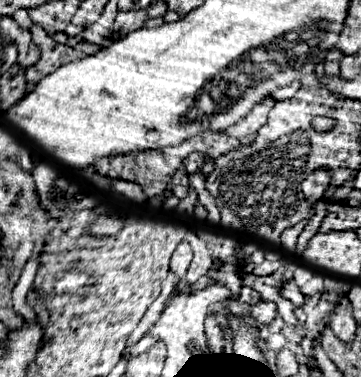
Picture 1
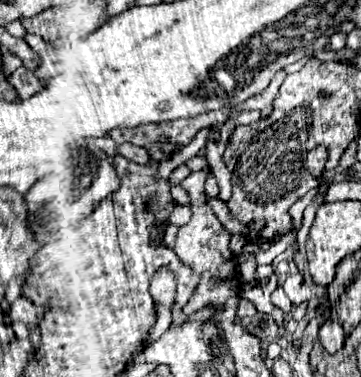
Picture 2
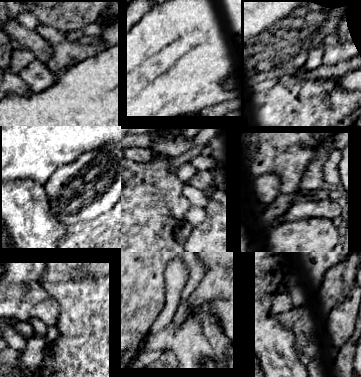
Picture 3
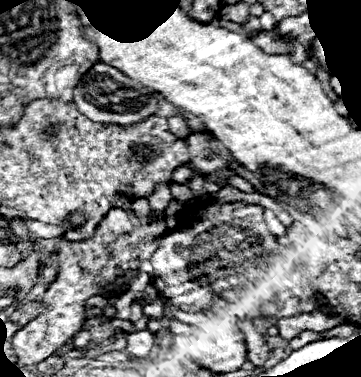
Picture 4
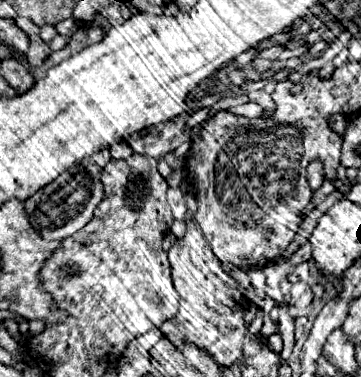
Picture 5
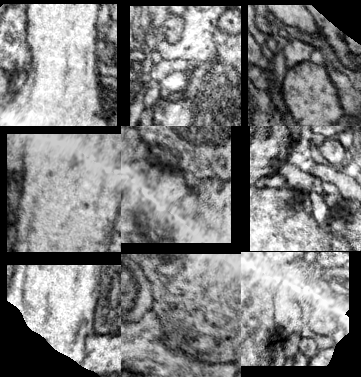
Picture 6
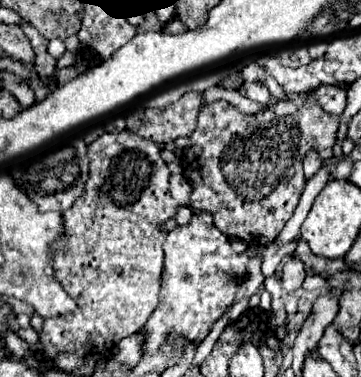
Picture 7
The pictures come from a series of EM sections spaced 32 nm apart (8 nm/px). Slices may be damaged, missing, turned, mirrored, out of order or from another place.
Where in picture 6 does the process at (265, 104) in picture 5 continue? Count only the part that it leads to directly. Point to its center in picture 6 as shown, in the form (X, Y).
(164, 68)

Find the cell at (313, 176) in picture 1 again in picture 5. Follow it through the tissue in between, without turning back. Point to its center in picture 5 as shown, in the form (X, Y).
(316, 178)

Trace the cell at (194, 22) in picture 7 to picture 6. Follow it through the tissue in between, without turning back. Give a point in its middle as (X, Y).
(11, 52)

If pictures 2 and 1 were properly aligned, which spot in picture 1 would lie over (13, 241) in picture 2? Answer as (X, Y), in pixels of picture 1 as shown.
(29, 221)

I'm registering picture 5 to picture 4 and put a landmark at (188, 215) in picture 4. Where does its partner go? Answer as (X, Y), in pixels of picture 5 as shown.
(196, 185)

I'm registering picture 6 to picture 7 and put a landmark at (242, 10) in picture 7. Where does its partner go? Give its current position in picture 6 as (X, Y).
(46, 19)

